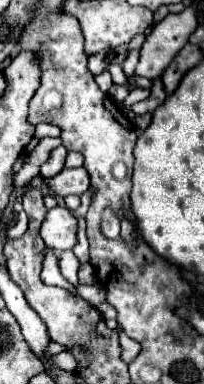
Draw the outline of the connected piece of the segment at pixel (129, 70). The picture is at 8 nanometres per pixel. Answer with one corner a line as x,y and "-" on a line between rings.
140,48
131,50
126,60
121,64
127,78
135,76
135,68
139,61

